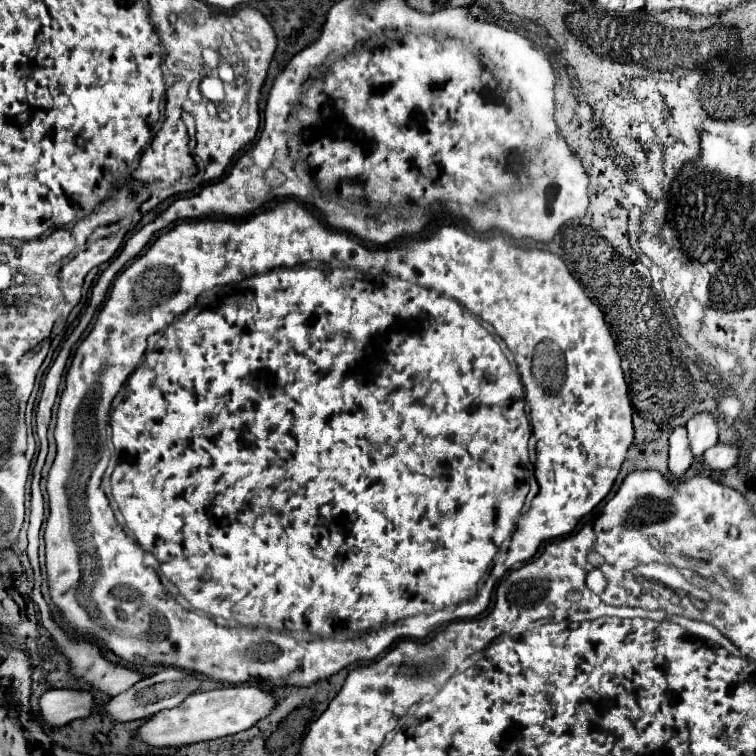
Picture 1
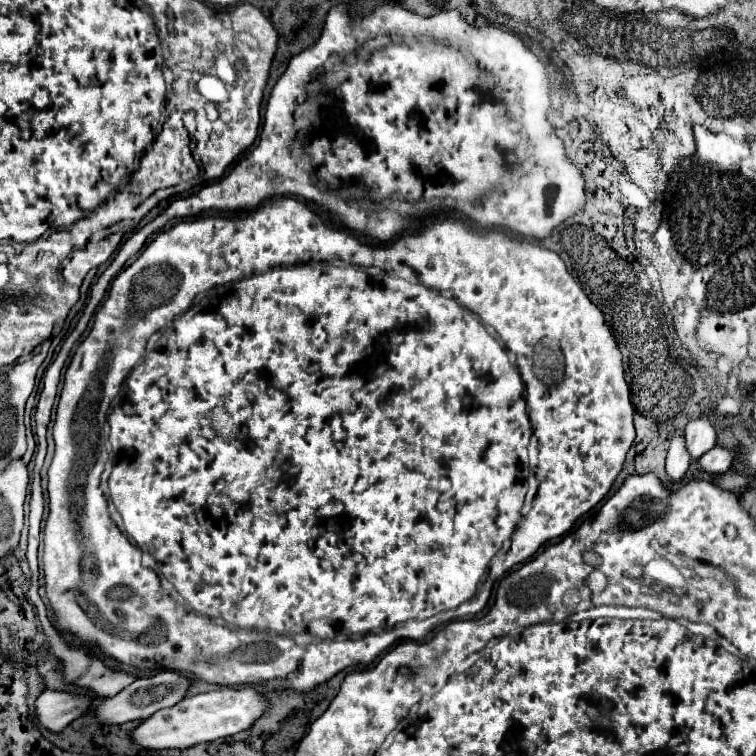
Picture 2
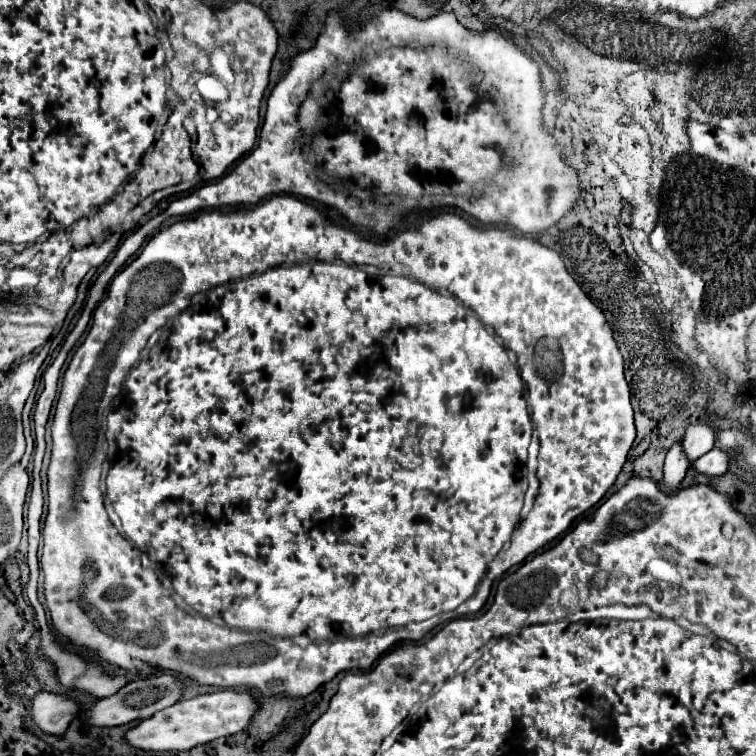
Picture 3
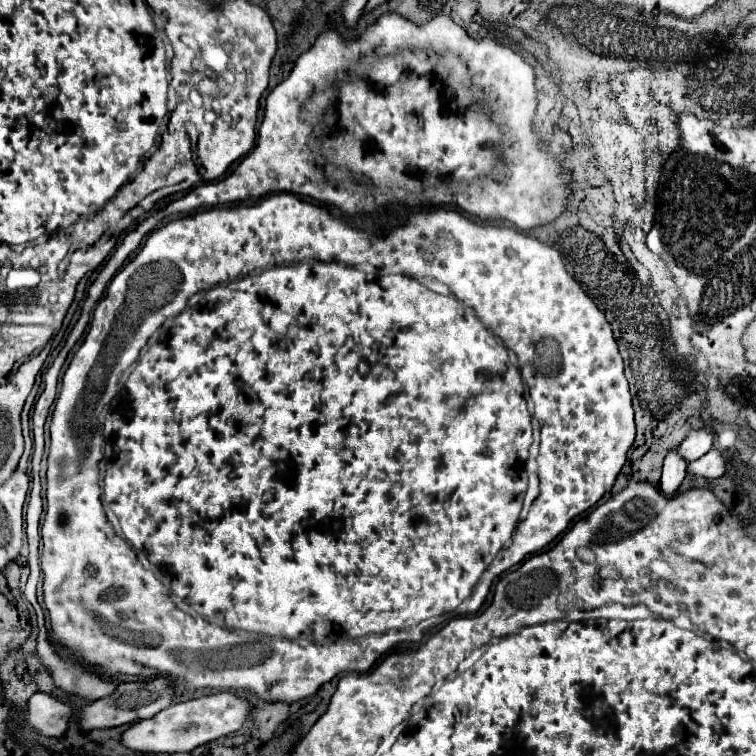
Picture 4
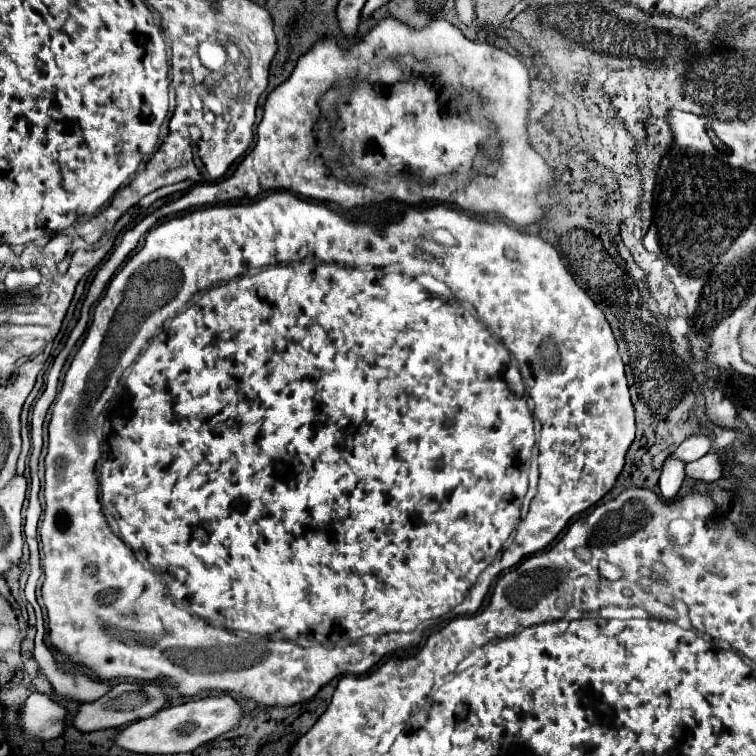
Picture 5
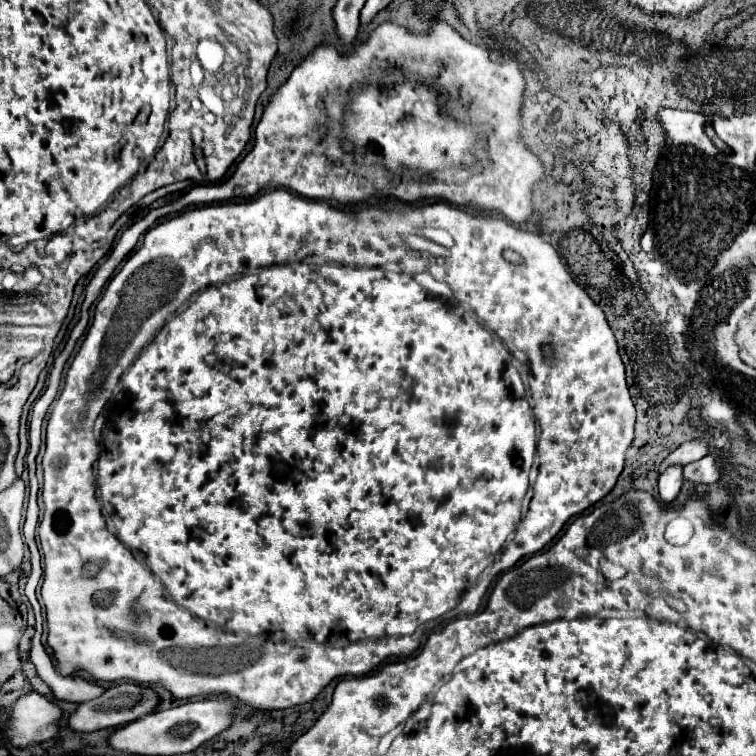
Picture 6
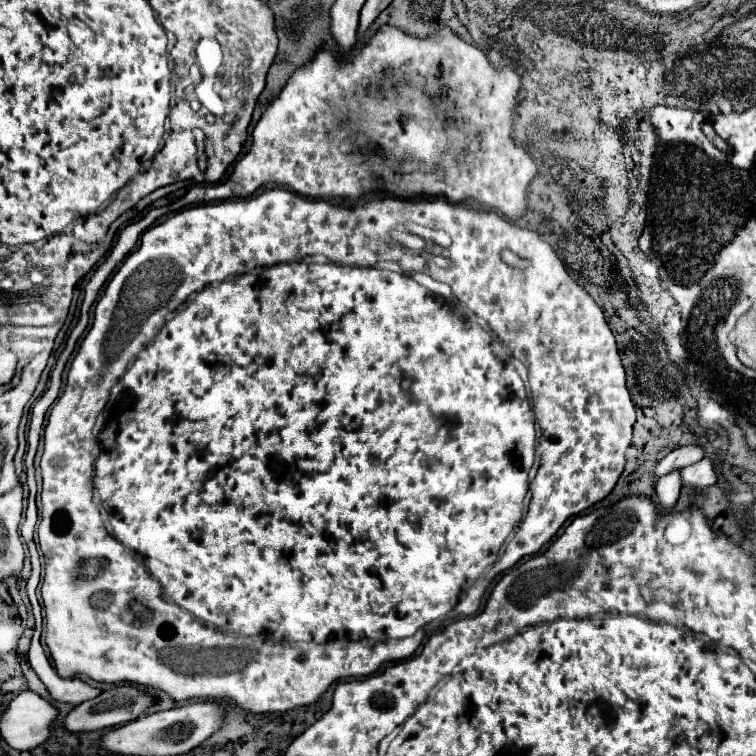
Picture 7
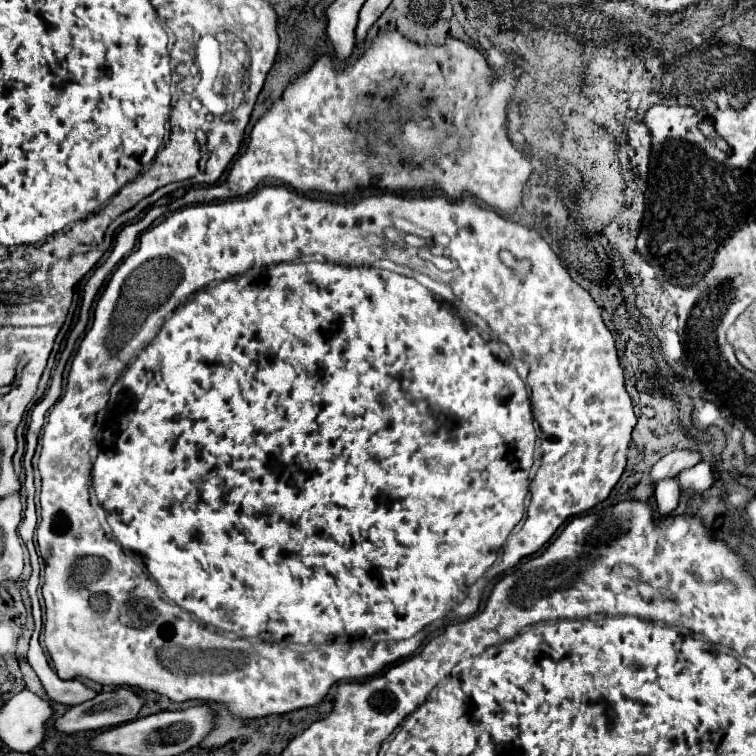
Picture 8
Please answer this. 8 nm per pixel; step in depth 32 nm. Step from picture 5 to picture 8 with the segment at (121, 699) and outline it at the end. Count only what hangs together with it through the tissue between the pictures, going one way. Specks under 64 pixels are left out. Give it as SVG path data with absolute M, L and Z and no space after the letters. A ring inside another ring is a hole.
M122 686L112 692L100 692L96 698L72 706L64 716L54 720L54 728L64 734L112 728L134 720L140 708L142 700L138 692Z

